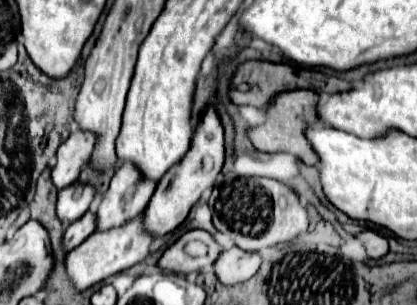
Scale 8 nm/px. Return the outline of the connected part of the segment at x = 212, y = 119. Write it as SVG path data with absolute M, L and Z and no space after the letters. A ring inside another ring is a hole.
M208 109L202 113L200 123L196 127L196 135L192 139L190 151L184 155L180 163L176 163L160 181L158 187L144 211L144 231L150 237L164 237L170 231L174 231L190 213L194 203L200 199L200 195L212 187L214 177L220 173L224 163L224 131L220 125L220 119L214 109Z

